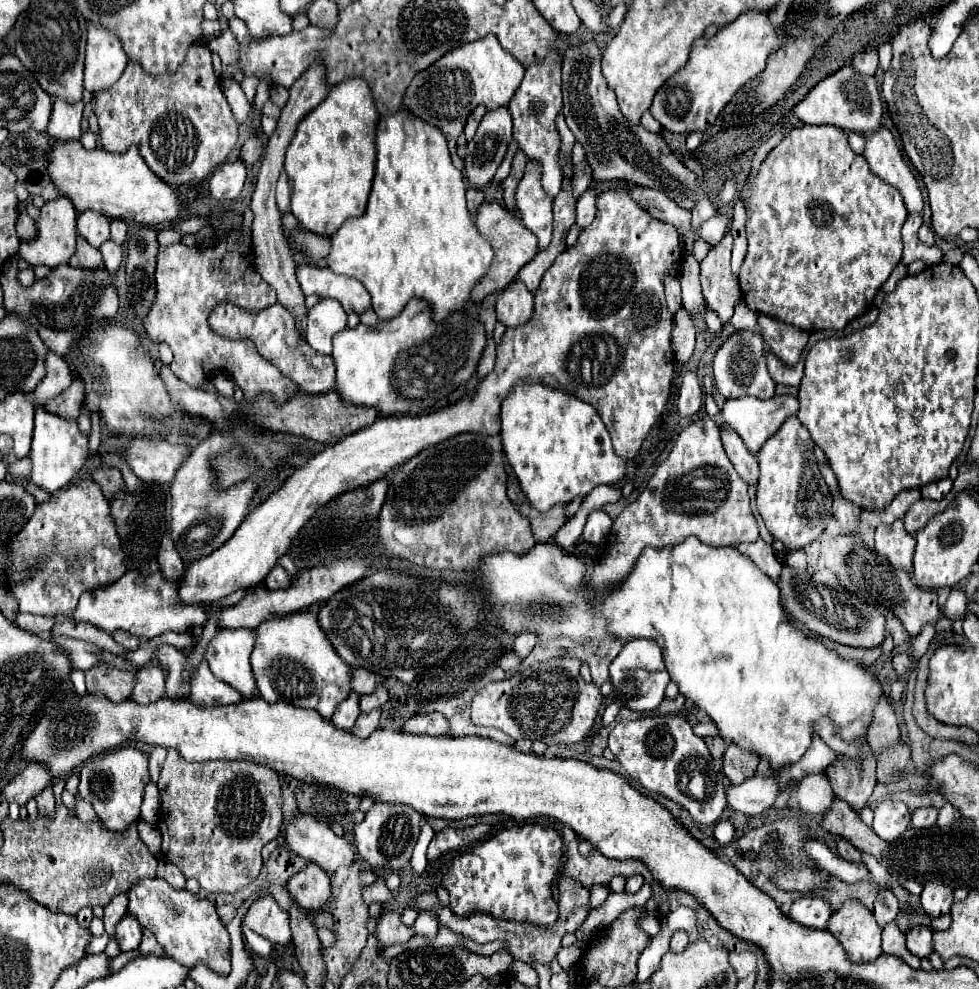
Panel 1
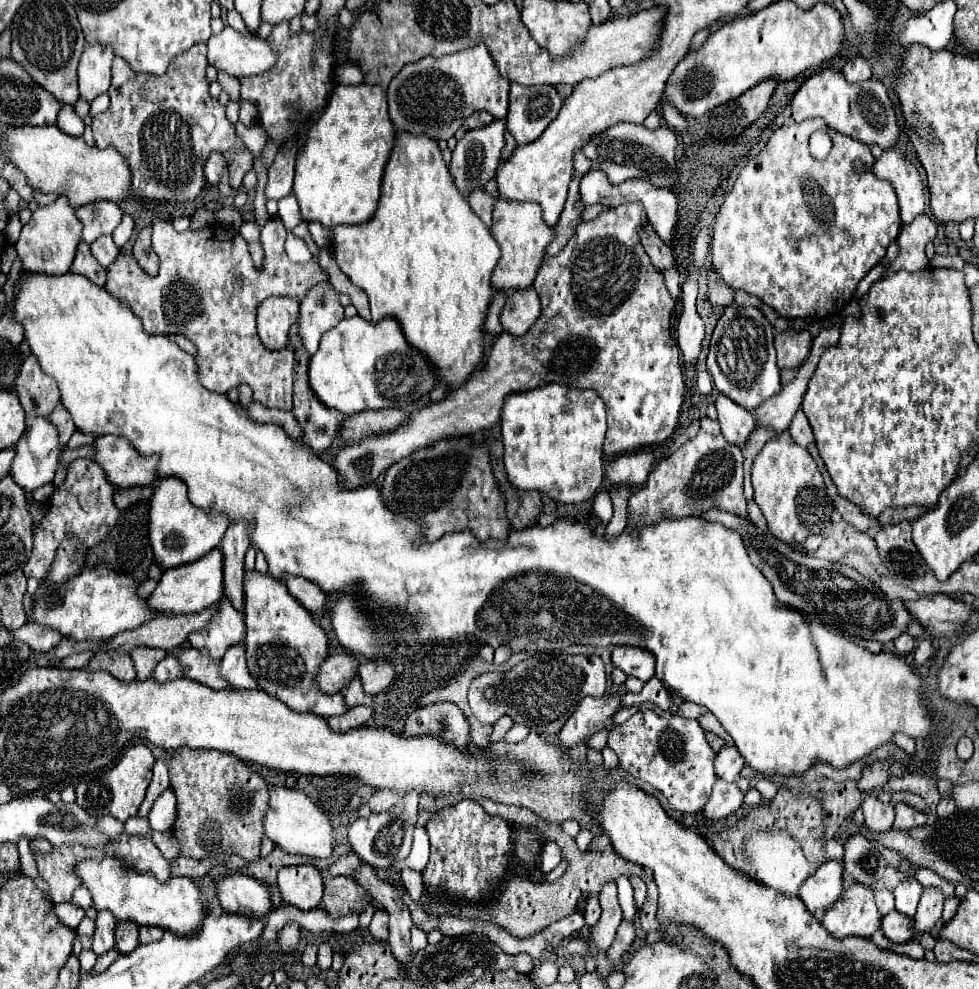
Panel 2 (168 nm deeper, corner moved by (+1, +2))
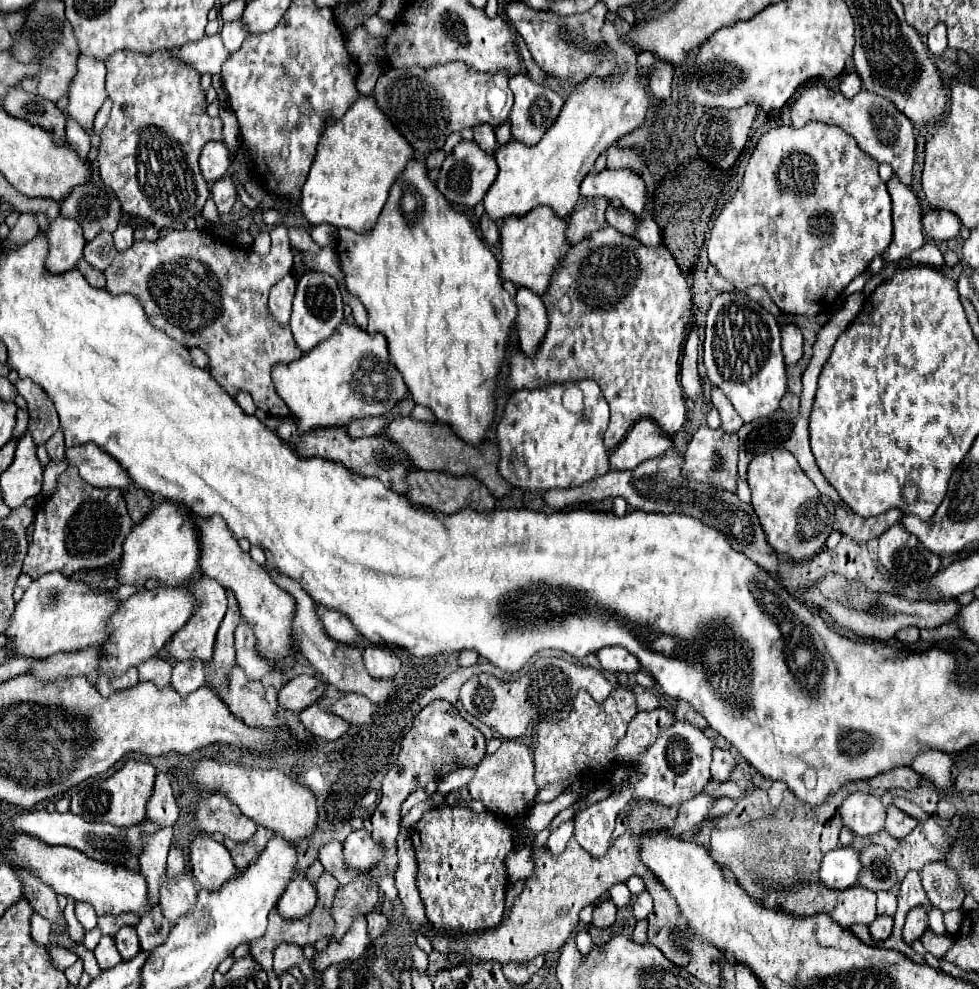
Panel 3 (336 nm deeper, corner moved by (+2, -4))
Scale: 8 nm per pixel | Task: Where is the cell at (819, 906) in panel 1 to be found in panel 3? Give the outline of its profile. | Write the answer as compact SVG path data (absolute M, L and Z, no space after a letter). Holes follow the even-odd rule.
M841 846L841 848L825 854L821 870L819 870L819 878L821 878L821 884L825 884L829 888L845 890L845 888L857 884L859 870L861 870L859 852L855 848Z

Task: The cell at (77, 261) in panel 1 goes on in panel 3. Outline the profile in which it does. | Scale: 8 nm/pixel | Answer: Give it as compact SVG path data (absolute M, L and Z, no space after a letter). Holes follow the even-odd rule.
M79 260L75 268L87 278L87 282L89 282L91 286L95 286L95 288L105 288L105 276L103 276L103 272L97 270L95 266L89 266L85 260Z

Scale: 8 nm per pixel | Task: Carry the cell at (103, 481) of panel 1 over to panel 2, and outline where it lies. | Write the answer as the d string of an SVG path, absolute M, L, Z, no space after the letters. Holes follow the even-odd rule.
M136 486L136 488L116 488L114 490L114 504L118 510L128 508L130 504L138 502L138 500L146 500L150 498L154 492L152 486Z

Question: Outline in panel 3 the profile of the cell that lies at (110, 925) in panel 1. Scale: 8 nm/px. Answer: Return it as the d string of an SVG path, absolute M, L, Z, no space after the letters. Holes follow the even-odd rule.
M103 936L101 938L99 946L95 948L95 958L97 958L101 970L109 970L109 968L113 968L113 966L117 966L121 962L121 956L117 952L115 940L111 936Z

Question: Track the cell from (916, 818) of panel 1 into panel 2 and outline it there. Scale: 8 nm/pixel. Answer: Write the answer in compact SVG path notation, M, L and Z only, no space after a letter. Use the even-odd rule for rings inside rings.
M896 804L896 822L894 828L896 830L910 830L916 826L924 826L928 820L928 816L908 804Z

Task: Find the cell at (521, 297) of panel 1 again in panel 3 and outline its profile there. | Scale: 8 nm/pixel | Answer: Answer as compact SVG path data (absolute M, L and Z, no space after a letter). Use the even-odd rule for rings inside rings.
M519 288L517 296L517 334L521 340L521 350L529 356L537 354L539 344L547 334L547 310L541 296L533 294L529 288Z

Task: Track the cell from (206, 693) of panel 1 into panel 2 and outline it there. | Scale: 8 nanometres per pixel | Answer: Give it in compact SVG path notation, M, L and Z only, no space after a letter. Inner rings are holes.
M238 644L234 648L230 648L230 652L224 654L224 660L220 662L220 676L228 682L230 688L240 690L254 690L256 682L250 676L248 668L246 668L246 658L244 658L244 644Z

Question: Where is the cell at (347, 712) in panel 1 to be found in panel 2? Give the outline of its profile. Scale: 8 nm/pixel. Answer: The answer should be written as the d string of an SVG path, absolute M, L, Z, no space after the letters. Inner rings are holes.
M356 676L346 688L342 688L342 696L344 696L348 708L354 708L354 706L368 706L368 704L372 704L372 696L366 696L366 694L364 694L358 676Z

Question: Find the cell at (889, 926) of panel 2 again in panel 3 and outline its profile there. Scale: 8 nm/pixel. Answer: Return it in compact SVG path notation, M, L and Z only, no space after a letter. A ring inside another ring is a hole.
M877 916L873 924L869 924L869 932L871 936L879 942L879 940L887 940L893 928L893 918L891 916Z

